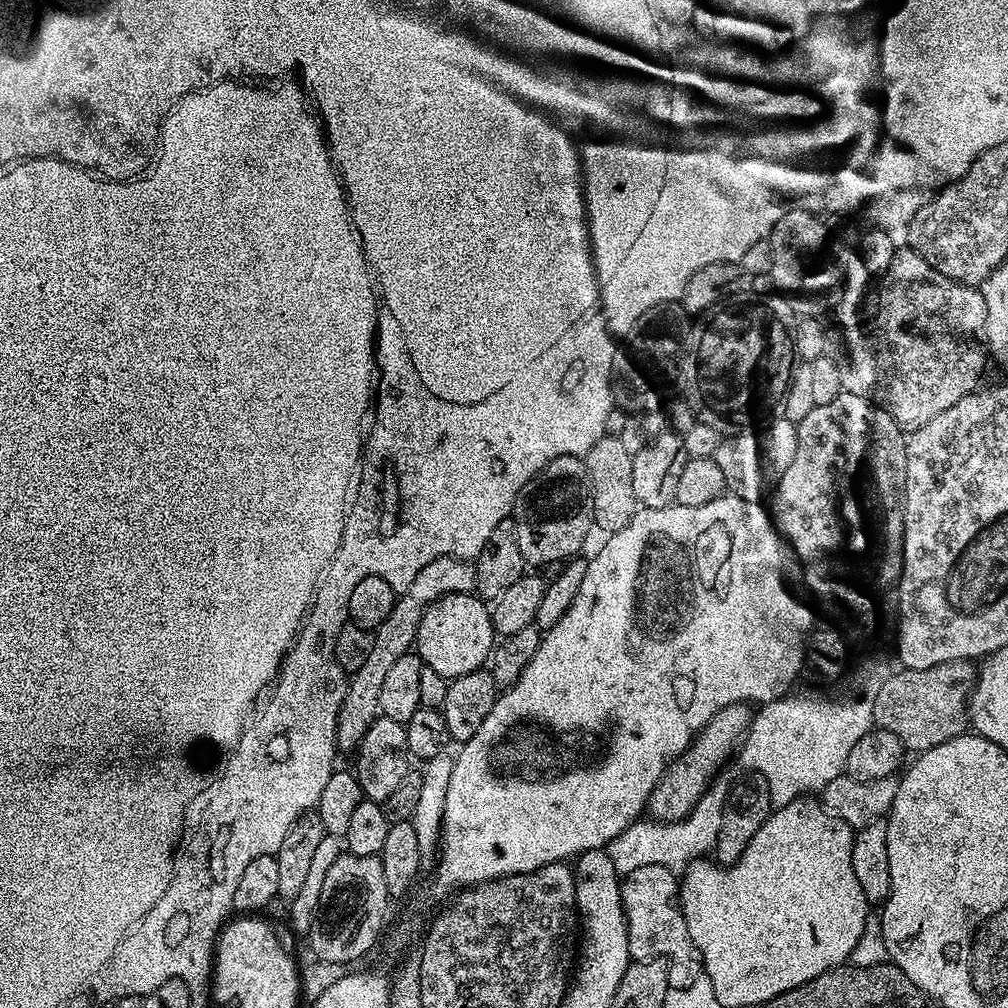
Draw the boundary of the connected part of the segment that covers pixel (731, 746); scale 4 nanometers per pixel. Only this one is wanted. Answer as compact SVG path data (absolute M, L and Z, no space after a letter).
M747 704L726 706L700 731L682 755L676 757L665 776L656 783L654 790L648 795L646 812L653 820L683 820L688 816L698 798L707 790L709 784L717 779L720 767L728 760L728 755L737 751L744 738L749 724L752 723L753 709Z

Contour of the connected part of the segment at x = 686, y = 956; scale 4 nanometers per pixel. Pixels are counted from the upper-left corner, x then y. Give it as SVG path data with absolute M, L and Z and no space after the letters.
M638 866L638 870L634 870L629 876L623 877L620 885L620 898L621 904L624 907L624 921L628 924L628 955L633 961L638 960L659 960L663 958L665 961L670 962L671 967L674 969L674 976L677 981L684 982L687 980L697 980L702 974L702 965L700 963L700 952L694 946L694 942L690 938L690 930L686 930L686 922L684 916L680 912L680 906L678 903L678 876L675 871L666 866Z

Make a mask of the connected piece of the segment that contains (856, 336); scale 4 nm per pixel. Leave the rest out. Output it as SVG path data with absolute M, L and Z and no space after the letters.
M901 247L894 254L894 262L885 270L880 284L880 305L872 321L859 326L848 326L830 340L830 355L838 366L838 378L842 378L844 391L858 394L871 404L890 414L892 421L905 433L911 434L930 418L950 410L969 392L977 391L980 375L984 372L986 344L982 339L986 326L986 302L979 287L960 284L946 278L926 258L910 247Z

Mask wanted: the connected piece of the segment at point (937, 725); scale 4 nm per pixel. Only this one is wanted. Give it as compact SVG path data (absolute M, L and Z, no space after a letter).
M955 660L930 666L930 670L910 670L904 668L893 671L888 679L881 682L872 696L872 722L875 727L889 728L903 742L909 753L919 754L934 746L942 746L950 738L961 735L966 728L968 698L972 694L972 685L976 681L977 669L973 661Z

